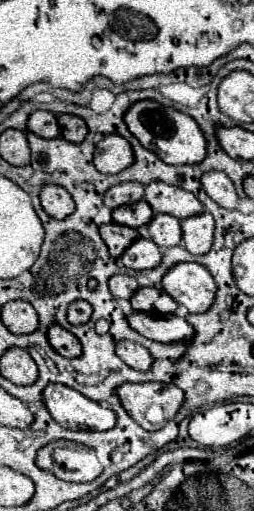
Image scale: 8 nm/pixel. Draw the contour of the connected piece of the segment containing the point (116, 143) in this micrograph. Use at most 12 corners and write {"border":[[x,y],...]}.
{"border":[[108,134],[96,144],[94,166],[118,174],[134,162],[130,144]]}

